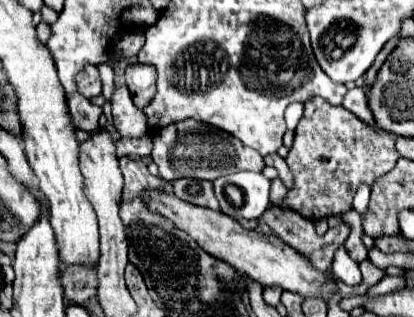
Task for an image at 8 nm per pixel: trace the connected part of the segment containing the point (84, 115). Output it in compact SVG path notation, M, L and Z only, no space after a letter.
M75 93L75 95L67 95L67 107L71 109L71 119L75 119L75 127L83 129L87 133L93 133L99 129L97 119L103 113L101 107L93 105L87 97Z

